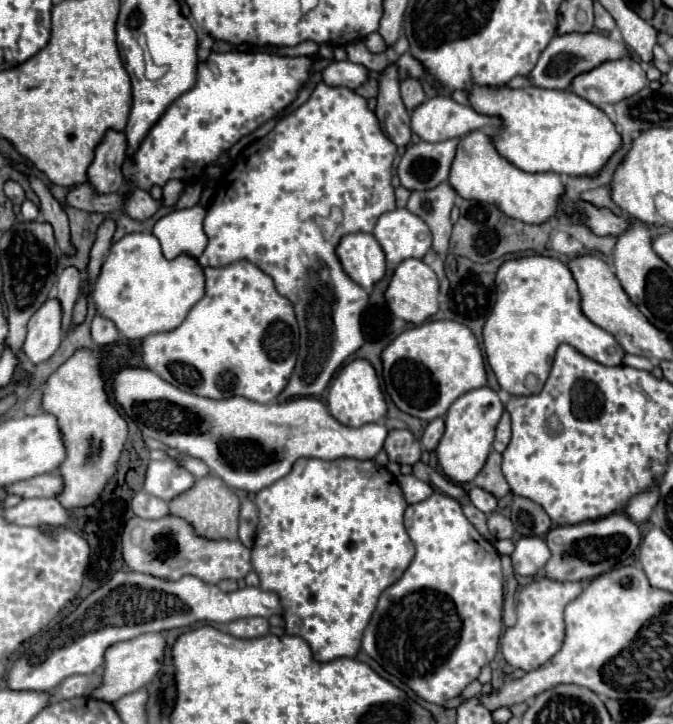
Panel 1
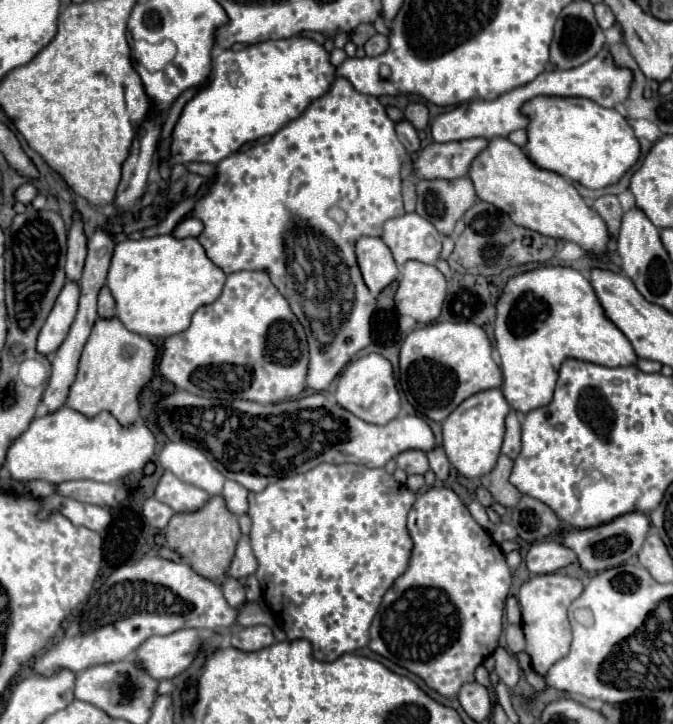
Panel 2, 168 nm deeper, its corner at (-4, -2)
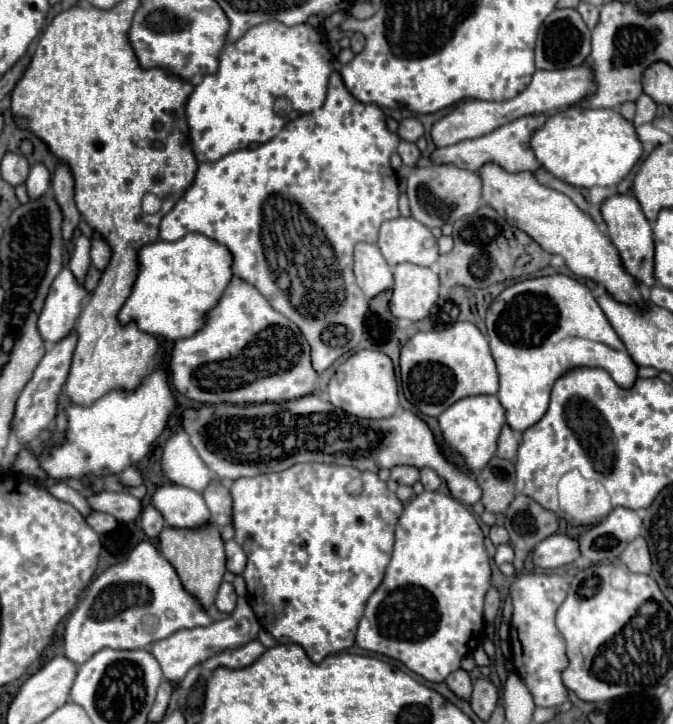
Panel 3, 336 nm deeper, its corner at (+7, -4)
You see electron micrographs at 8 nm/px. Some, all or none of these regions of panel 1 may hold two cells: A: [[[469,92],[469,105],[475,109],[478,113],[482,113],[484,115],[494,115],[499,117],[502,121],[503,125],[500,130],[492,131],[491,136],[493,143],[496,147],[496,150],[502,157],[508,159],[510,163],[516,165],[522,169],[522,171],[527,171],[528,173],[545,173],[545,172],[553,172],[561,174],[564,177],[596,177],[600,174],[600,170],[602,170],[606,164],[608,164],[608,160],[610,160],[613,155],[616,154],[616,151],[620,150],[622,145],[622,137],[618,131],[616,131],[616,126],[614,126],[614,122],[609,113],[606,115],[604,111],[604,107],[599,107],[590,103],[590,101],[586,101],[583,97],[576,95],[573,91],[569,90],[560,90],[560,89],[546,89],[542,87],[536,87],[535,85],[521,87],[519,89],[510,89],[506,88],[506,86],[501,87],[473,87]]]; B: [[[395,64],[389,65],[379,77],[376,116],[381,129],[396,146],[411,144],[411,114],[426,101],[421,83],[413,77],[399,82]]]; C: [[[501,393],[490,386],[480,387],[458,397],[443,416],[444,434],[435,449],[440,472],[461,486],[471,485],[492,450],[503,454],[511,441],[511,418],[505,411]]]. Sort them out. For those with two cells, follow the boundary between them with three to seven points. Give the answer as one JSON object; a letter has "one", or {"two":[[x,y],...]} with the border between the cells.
{"A":"one","B":{"two":[[399,82],[400,98],[405,109],[410,114]]},"C":{"two":[[504,409],[495,428],[492,441],[493,449]]}}

